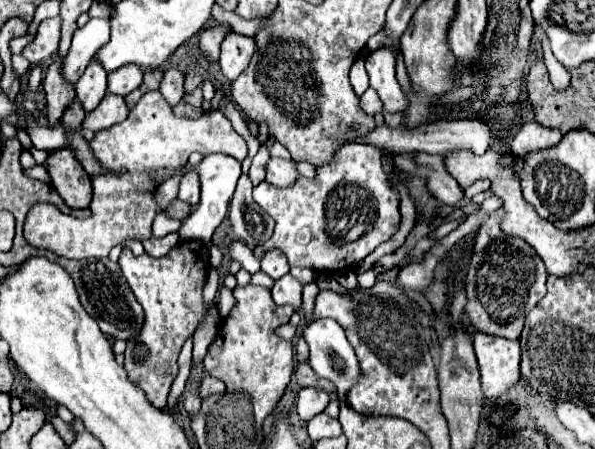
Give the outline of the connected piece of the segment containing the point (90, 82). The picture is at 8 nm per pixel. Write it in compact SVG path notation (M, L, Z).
M92 61L76 83L76 95L78 95L80 103L84 105L84 109L92 111L98 107L98 103L102 101L106 91L108 91L106 71L102 69L100 61Z

